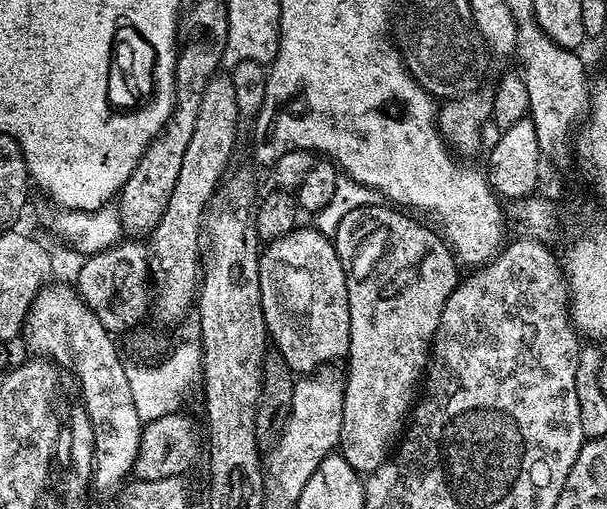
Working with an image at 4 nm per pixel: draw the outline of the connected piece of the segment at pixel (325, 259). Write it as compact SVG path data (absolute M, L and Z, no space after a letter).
M297 228L263 247L260 255L260 291L262 312L271 341L285 358L289 368L297 375L307 376L319 371L319 366L324 366L335 358L343 359L347 355L350 340L350 304L346 276L340 258L336 255L335 245L319 230Z

